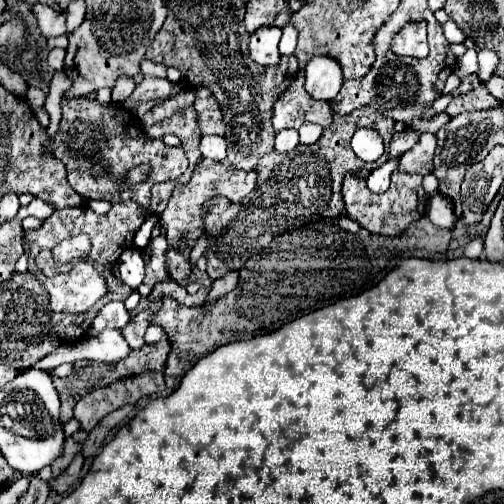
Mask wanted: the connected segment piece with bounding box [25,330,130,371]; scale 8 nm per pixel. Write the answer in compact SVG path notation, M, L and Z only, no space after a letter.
M102 330L96 338L92 338L88 342L60 345L54 352L25 371L31 368L53 370L61 364L74 363L84 359L98 363L114 363L118 362L120 358L126 358L128 352L130 352L130 346L118 330Z

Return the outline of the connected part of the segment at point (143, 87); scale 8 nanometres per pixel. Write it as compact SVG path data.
M144 78L134 88L130 98L124 102L124 108L134 112L140 102L148 102L148 100L156 100L156 98L168 98L170 94L172 94L172 82L170 80L166 80L166 78Z

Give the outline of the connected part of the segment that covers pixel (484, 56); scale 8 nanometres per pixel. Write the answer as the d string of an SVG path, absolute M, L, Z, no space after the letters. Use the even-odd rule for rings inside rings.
M478 50L478 62L480 62L480 74L478 76L482 78L482 82L486 82L496 68L496 62L498 62L496 54L492 50Z

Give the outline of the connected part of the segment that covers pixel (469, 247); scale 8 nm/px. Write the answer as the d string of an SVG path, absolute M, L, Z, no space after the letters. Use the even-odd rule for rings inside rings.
M472 238L472 240L466 244L464 256L468 256L468 258L480 258L482 254L484 254L484 242L482 242L482 238Z

